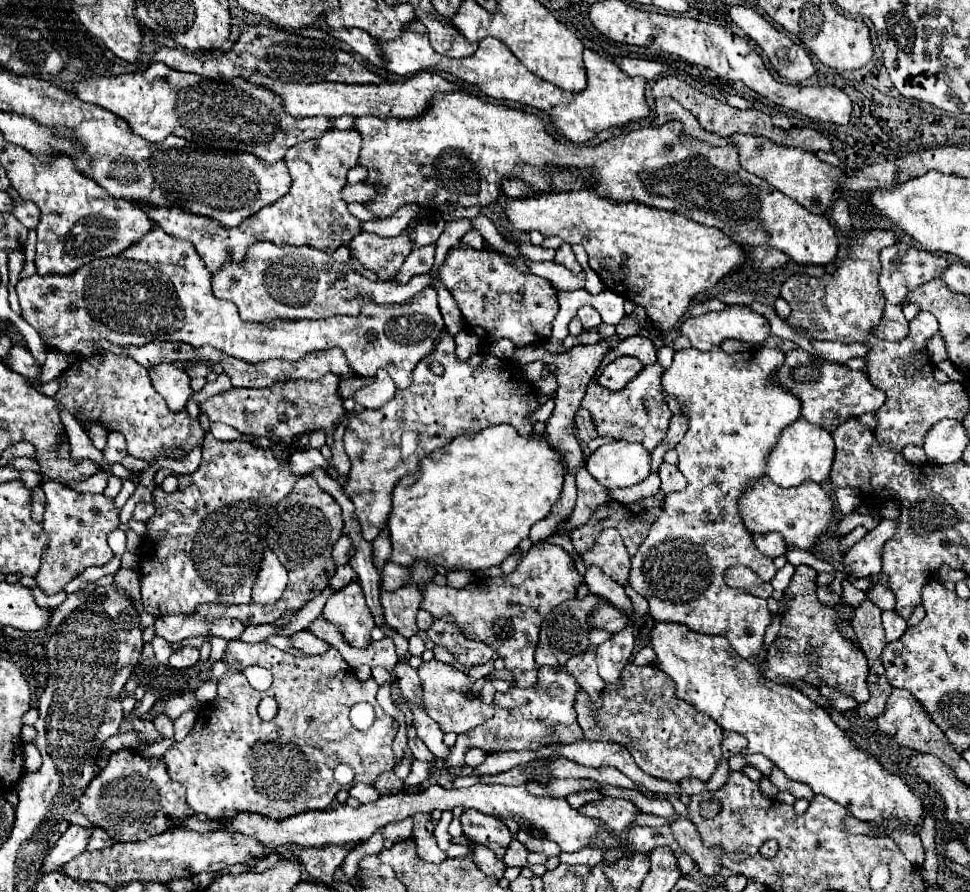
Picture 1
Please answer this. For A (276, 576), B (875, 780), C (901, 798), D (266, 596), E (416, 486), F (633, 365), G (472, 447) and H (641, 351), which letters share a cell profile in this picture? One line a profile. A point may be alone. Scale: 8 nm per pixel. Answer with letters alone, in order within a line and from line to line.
A D
B C
E G
F
H

